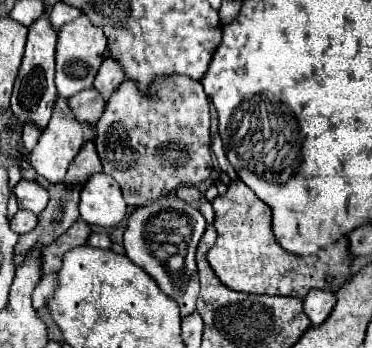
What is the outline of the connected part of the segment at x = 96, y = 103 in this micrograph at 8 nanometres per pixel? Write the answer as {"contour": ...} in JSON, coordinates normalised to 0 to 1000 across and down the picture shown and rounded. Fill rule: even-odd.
{"contour":[[[247,250],[188,279],[183,307],[188,307],[199,342],[215,348],[220,359],[237,359],[237,365],[258,365],[263,342],[280,325],[280,290],[263,273],[263,261],[247,256]]]}

